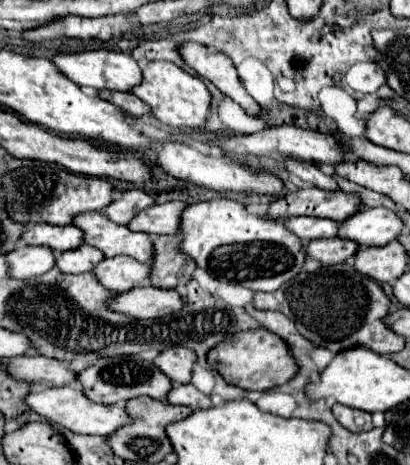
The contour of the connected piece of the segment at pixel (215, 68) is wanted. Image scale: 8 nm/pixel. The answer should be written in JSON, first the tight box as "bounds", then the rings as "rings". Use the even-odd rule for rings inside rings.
{"bounds":[178,41,260,115],"rings":[[[196,41],[182,43],[178,47],[178,53],[182,55],[188,67],[192,67],[200,77],[212,81],[222,93],[232,97],[248,115],[260,113],[260,105],[242,87],[234,63],[226,53],[210,51],[208,47]]]}

